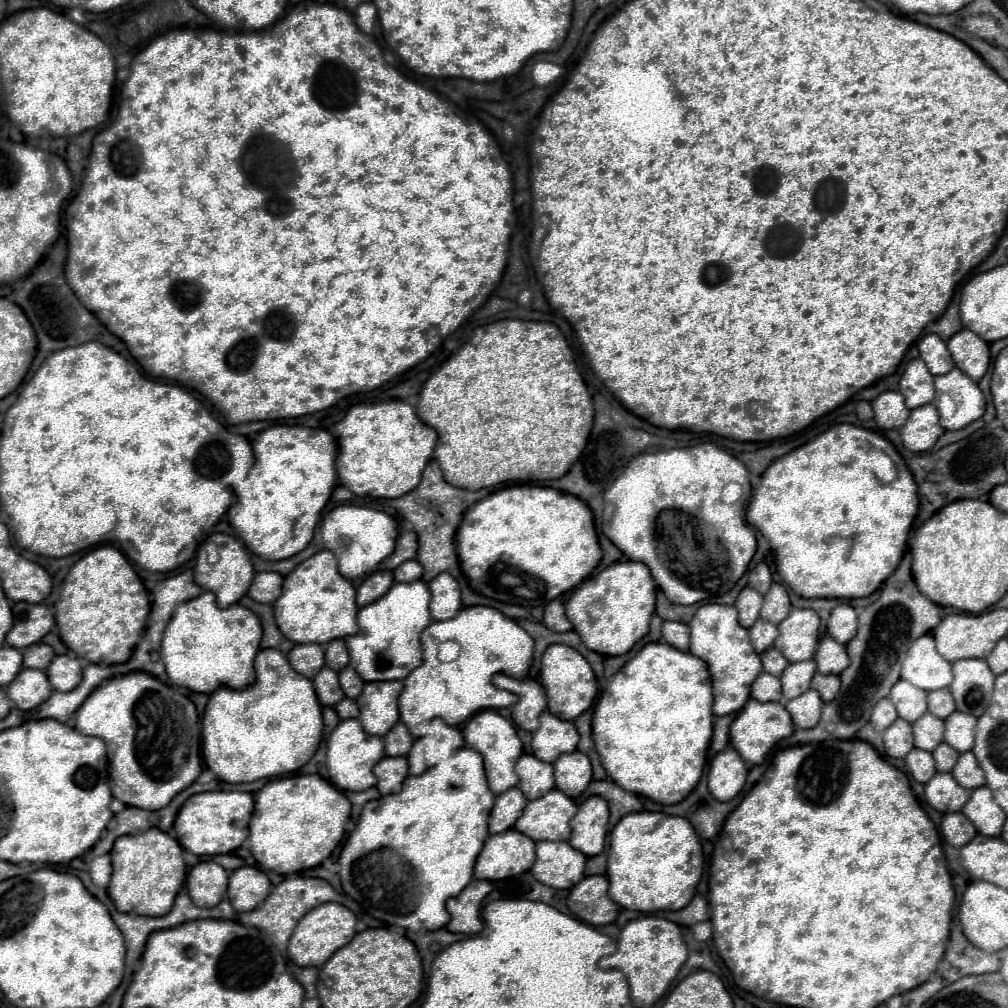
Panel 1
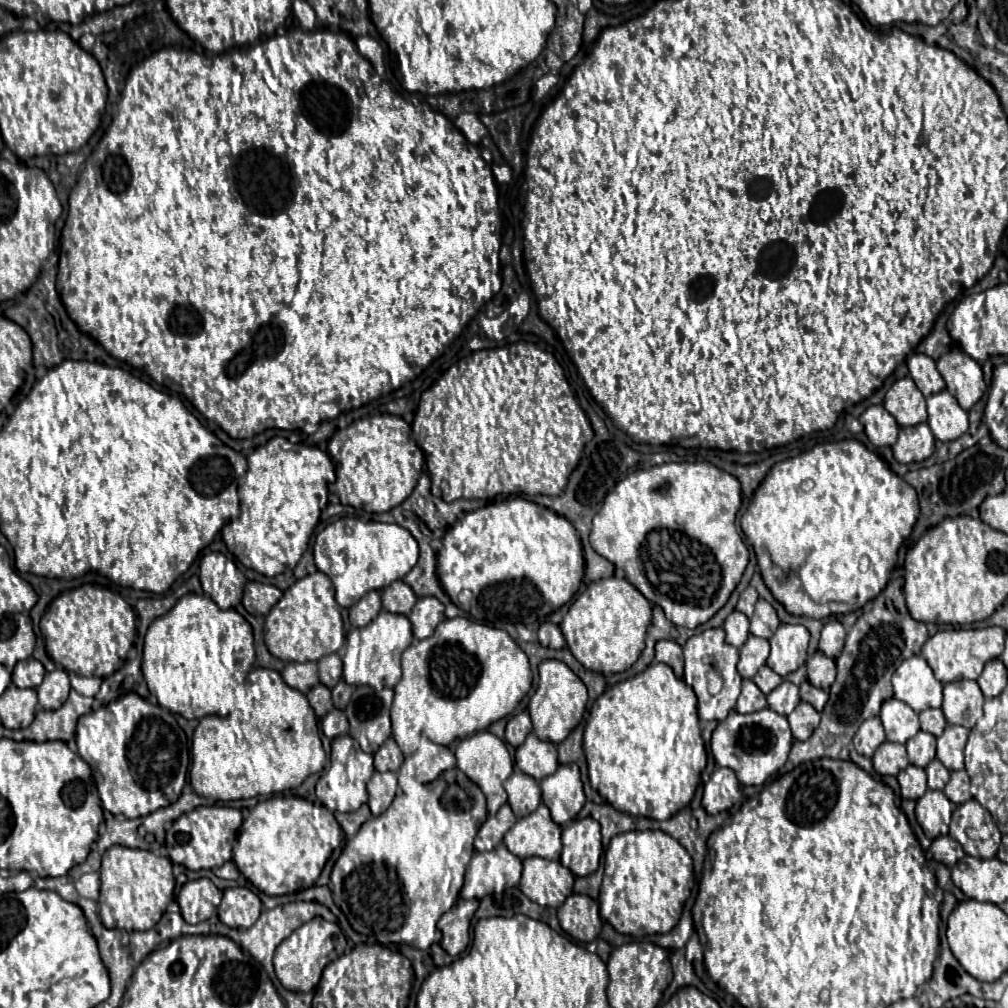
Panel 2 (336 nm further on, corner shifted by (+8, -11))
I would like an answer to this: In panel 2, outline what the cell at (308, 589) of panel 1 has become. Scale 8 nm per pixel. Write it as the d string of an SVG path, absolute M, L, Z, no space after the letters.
M315 572L295 582L265 618L265 644L269 652L285 662L317 662L321 656L337 652L345 642L343 620L335 604L335 590L323 572Z

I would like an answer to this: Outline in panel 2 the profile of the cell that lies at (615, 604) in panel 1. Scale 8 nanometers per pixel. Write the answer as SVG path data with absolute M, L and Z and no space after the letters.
M605 578L587 586L571 604L561 622L561 632L571 654L591 672L615 674L631 668L645 648L647 626L651 624L649 600L625 578Z

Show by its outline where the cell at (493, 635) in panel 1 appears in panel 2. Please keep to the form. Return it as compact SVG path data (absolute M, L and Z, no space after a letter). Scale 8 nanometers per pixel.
M467 618L443 620L429 638L415 640L403 652L403 678L395 686L395 698L391 706L393 738L405 756L411 756L417 750L421 736L427 736L435 744L449 746L457 738L487 730L489 724L509 716L531 690L532 682L532 672L525 652L505 630L477 624Z

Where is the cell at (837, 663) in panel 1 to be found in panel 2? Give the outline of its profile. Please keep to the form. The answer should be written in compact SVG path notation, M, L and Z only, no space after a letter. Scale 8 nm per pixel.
M817 652L807 660L807 676L813 686L829 692L829 686L835 680L835 662L823 652Z

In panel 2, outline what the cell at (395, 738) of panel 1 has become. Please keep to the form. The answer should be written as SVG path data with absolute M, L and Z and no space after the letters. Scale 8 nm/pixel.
M393 738L383 742L383 746L373 756L375 756L375 770L379 772L397 772L403 762L403 752L399 750Z

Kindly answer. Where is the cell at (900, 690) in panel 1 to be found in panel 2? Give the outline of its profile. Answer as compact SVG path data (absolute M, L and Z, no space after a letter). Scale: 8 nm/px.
M897 698L883 702L879 718L883 722L889 742L905 744L909 738L913 738L919 732L917 712Z

